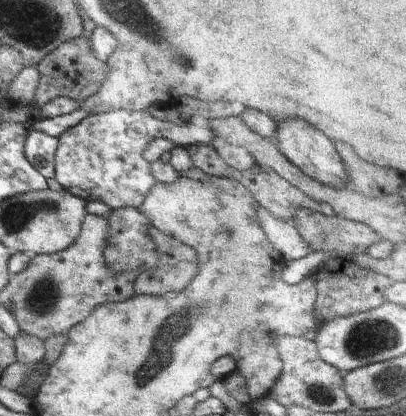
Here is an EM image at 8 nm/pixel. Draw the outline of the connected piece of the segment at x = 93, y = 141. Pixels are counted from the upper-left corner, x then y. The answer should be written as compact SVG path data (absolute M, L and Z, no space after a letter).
M114 110L88 115L80 123L67 129L58 137L48 135L40 130L32 130L25 141L24 149L26 159L30 162L30 165L33 165L46 179L55 177L64 190L83 199L86 204L90 201L104 201L111 208L138 209L152 186L158 183L152 176L151 162L143 156L147 147L158 138L170 140L176 146L185 148L196 144L208 144L217 149L224 144L222 139L218 138L209 126L198 127L191 123L163 122L150 115L148 110Z

